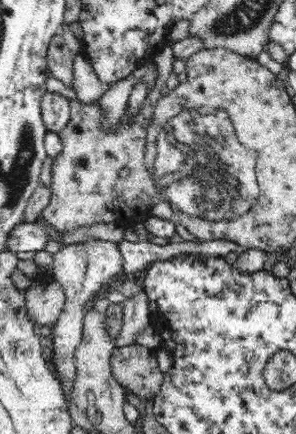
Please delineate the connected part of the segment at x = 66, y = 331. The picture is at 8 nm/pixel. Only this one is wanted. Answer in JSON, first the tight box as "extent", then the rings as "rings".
{"extent":[51,240,123,405],"rings":[[[104,240],[69,244],[62,247],[53,257],[52,276],[64,288],[65,305],[62,314],[51,327],[51,342],[54,346],[52,362],[56,367],[55,375],[62,381],[64,398],[69,405],[75,377],[77,376],[74,353],[76,353],[76,347],[83,338],[86,307],[92,303],[92,298],[95,297],[98,290],[106,285],[106,282],[123,272],[123,257],[119,250],[119,244]]]}

